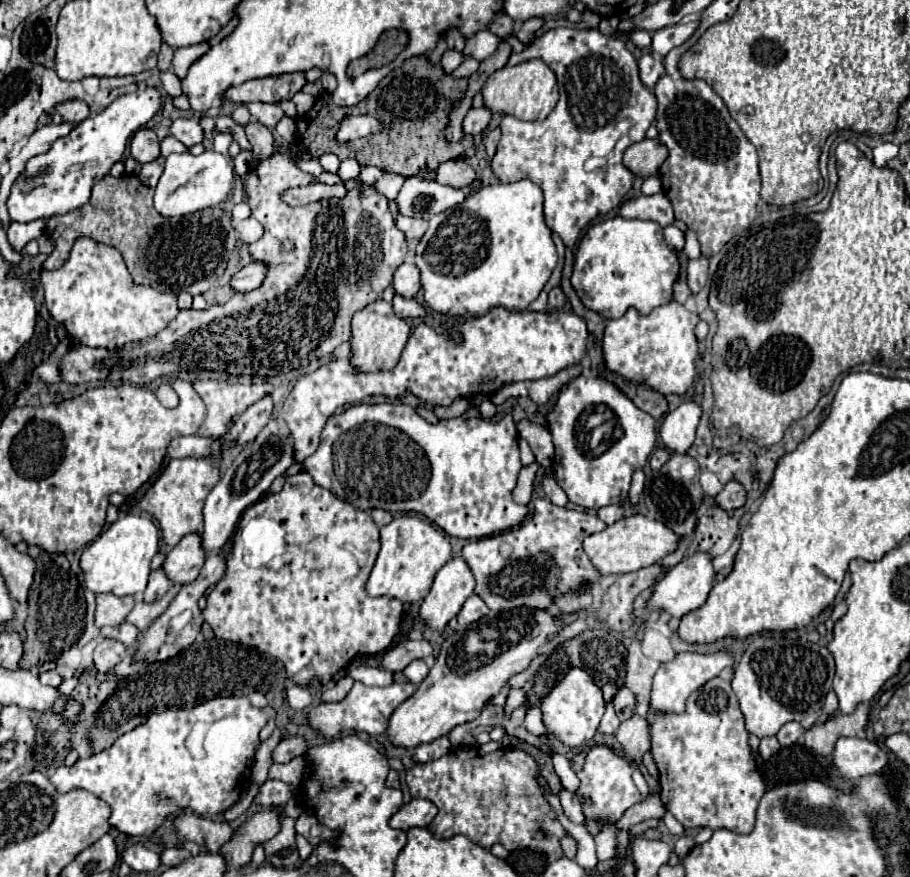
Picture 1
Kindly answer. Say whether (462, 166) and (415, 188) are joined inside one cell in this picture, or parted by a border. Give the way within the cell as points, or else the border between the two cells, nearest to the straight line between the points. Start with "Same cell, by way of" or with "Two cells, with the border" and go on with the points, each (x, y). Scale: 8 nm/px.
Two cells, with the border (436, 179), (441, 185), (452, 186), (453, 189), (464, 189), (465, 187), (470, 187)

